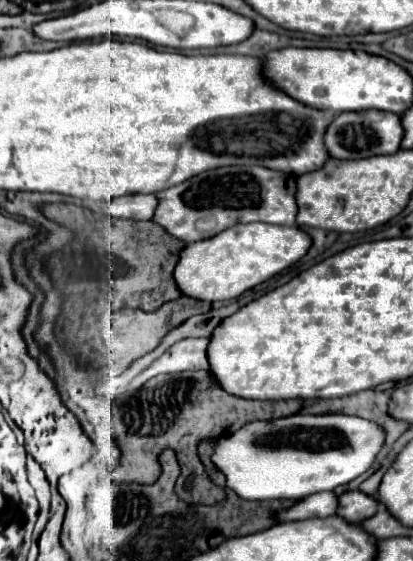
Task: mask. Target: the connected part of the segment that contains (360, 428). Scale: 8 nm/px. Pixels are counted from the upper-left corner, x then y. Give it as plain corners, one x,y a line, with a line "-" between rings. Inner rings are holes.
292,415
292,417
284,417
284,419
272,419
272,421
254,421
244,425
240,431
218,439
214,453
212,453
212,461
214,465
226,475
226,485
236,491
242,499
302,499
308,497
312,493
320,493
320,491
334,491
338,485
346,485
352,479
360,477
364,471
368,471
376,459
376,455
380,453
382,445
386,439
386,431
382,431
382,427
374,421
366,421
362,417
350,417
350,415

